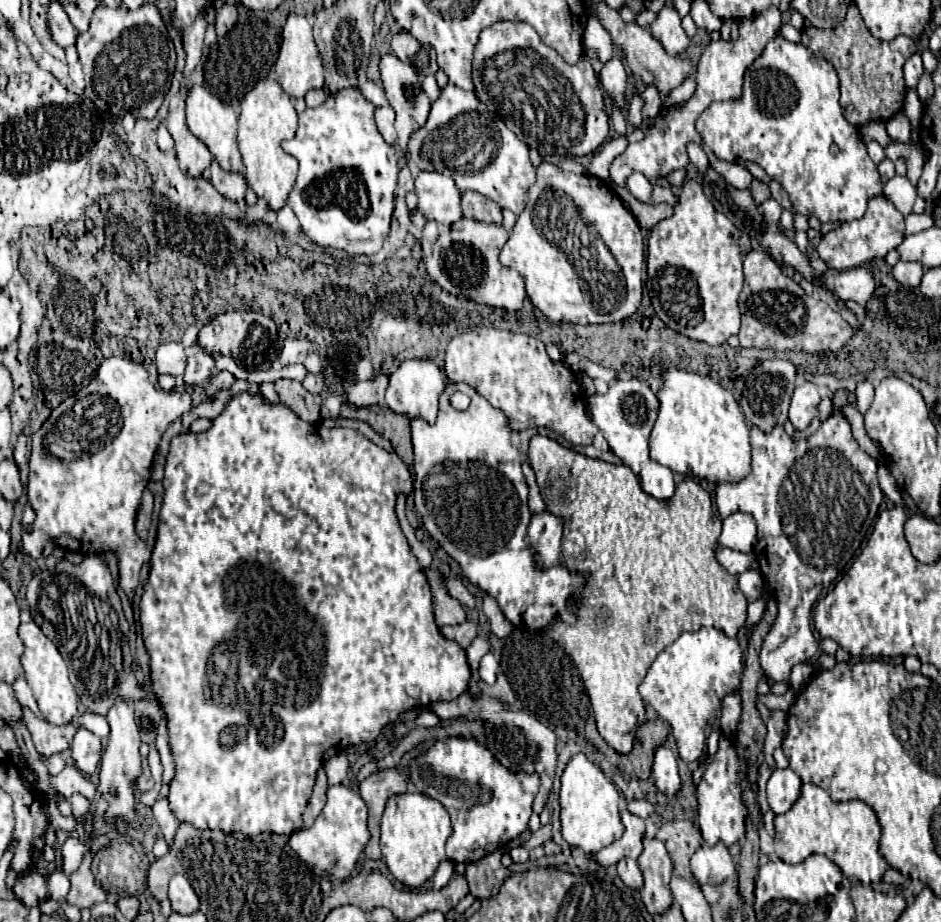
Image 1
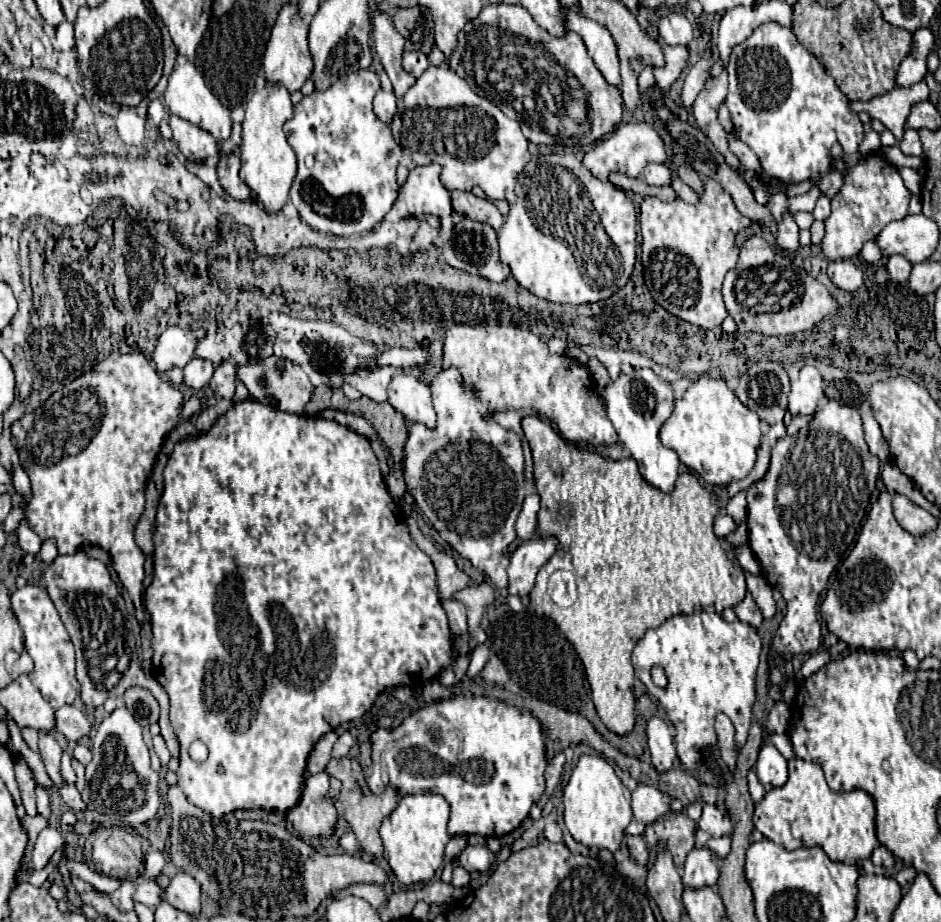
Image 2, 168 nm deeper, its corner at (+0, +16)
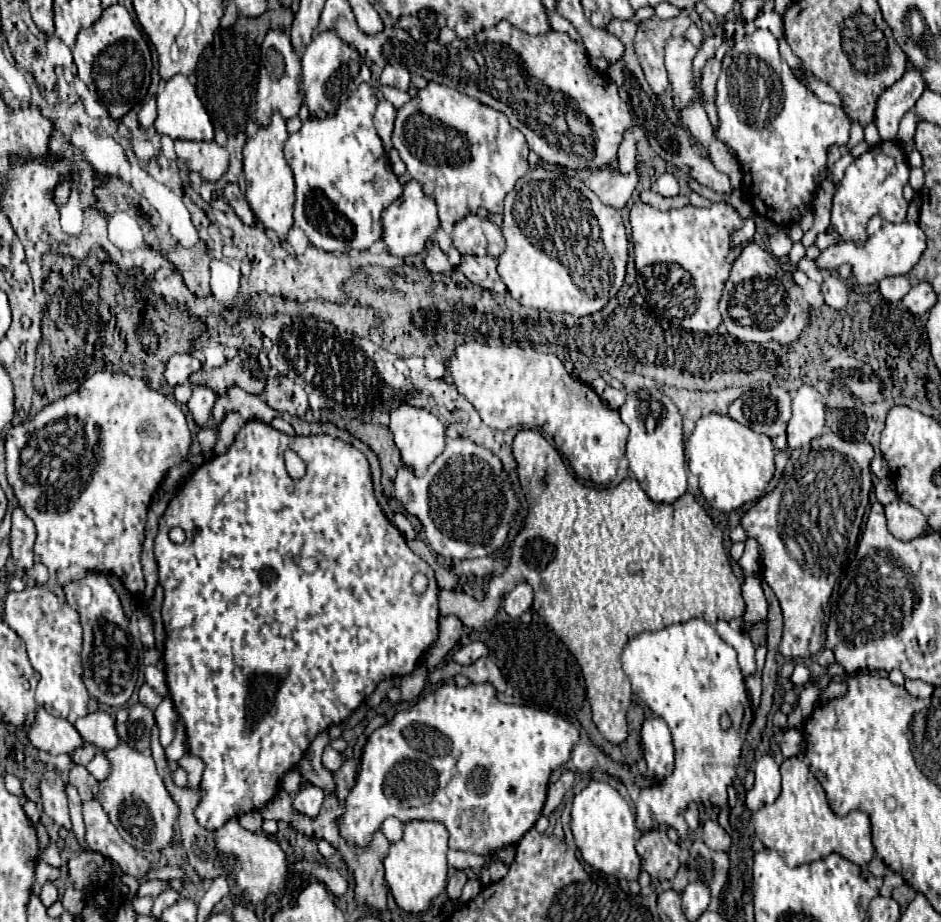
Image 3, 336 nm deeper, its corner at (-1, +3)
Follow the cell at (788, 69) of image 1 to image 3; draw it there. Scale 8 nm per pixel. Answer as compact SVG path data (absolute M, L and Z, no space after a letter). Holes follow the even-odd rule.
M757 29L755 33L735 41L733 49L725 55L723 71L717 81L717 109L721 121L717 139L729 145L735 153L743 169L743 191L749 193L755 213L777 225L797 223L797 219L811 211L809 205L815 195L815 177L825 167L829 147L845 147L849 141L851 119L847 113L821 101L795 77L779 53L779 41L765 29Z

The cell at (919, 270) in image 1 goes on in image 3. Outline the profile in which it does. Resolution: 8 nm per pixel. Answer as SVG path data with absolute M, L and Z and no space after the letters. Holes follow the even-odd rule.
M895 275L895 277L885 277L879 281L879 291L887 301L899 301L909 293L911 285L905 275Z

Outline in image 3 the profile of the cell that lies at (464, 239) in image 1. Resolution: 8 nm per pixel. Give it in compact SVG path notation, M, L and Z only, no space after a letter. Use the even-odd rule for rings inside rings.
M461 255L461 265L457 267L471 283L493 291L493 293L505 293L507 287L503 285L499 273L497 273L497 259L491 255Z

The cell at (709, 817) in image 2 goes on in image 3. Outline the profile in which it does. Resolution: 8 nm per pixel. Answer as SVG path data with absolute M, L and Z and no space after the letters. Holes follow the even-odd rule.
M715 821L703 823L703 835L701 837L703 837L705 845L715 849L715 851L729 851L729 847L731 847L731 837Z

